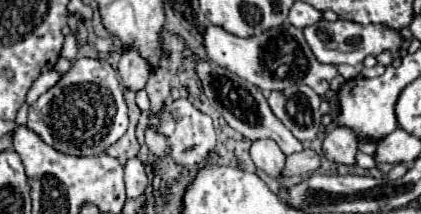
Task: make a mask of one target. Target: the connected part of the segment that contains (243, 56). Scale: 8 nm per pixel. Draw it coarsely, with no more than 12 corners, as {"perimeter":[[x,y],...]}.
{"perimeter":[[284,20],[250,38],[202,30],[212,62],[268,92],[338,74]]}

